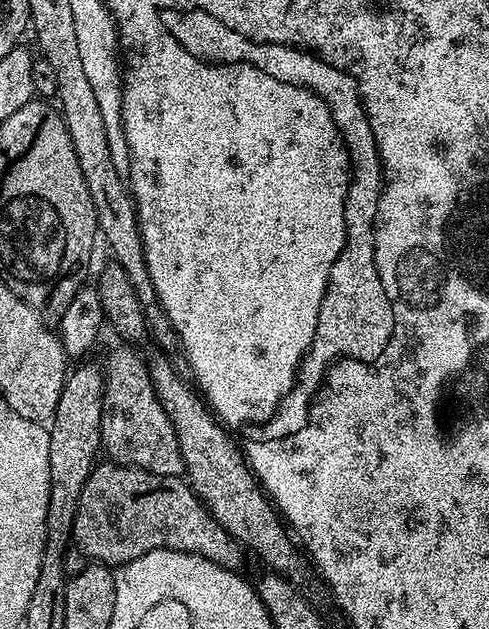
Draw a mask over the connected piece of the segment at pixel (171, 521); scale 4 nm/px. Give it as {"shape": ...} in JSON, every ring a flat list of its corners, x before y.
{"shape":[[114,461,100,462,85,481,77,505,73,543,83,550,88,560,112,569,121,568,145,553,166,547,170,551,200,555,219,567,229,568,230,571,239,571,242,568,243,555,245,556,241,544,211,516,210,511,203,506,203,500,192,491,186,478,178,475,154,475,140,467,125,467]]}

